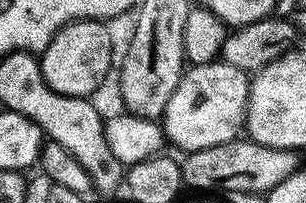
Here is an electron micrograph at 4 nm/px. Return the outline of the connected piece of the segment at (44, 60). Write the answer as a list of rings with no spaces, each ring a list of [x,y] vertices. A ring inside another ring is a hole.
[[[82,18],[79,22],[70,22],[62,26],[49,40],[39,58],[39,67],[45,76],[45,84],[61,96],[90,99],[98,84],[105,77],[105,72],[113,62],[111,56],[111,34],[107,31],[108,23],[93,18]]]

